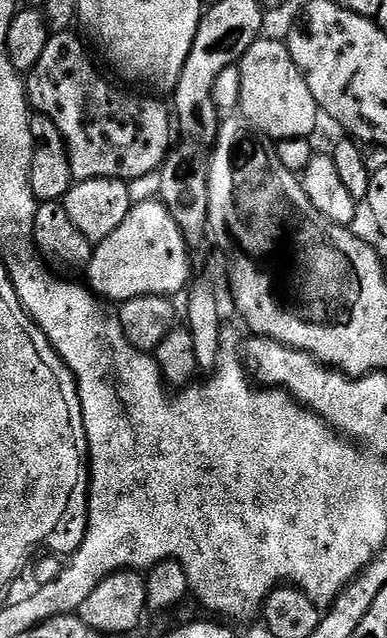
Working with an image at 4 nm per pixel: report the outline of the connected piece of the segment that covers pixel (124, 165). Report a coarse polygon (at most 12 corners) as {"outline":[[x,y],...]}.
{"outline":[[52,33],[25,77],[72,178],[130,182],[173,148],[173,117],[111,89]]}

